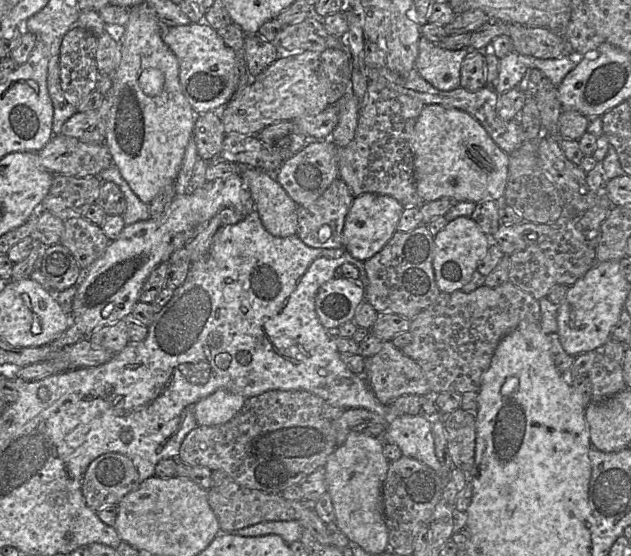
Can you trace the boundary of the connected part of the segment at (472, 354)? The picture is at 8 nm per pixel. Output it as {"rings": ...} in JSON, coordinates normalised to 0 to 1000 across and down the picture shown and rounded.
{"rings":[[[807,504],[783,518],[764,513],[745,527],[732,522],[716,527],[699,525],[688,545],[650,576],[648,594],[653,613],[634,629],[666,658],[685,710],[705,703],[727,709],[759,705],[764,674],[775,664],[789,619],[826,581],[856,583],[854,540],[818,516]]]}

